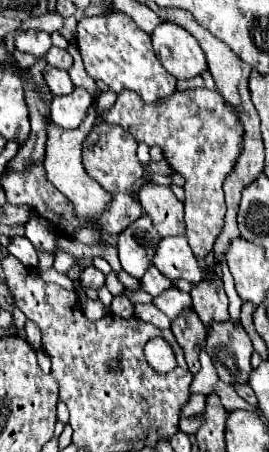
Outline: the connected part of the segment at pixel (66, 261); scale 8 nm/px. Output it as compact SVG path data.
M59 251L59 253L57 253L57 259L55 259L55 269L57 269L59 273L67 273L73 263L75 263L75 259L73 259L71 255Z

